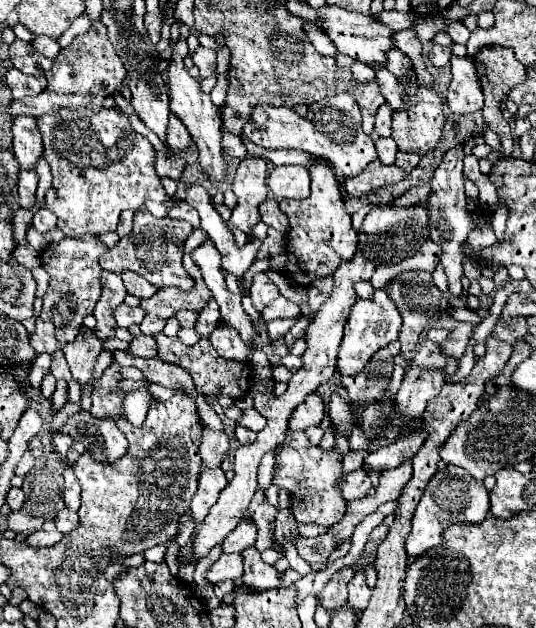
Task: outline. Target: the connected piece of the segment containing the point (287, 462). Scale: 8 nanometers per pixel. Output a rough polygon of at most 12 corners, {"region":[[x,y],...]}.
{"region":[[288,431],[274,485],[310,525],[332,527],[344,515],[336,489],[338,449],[312,447]]}

